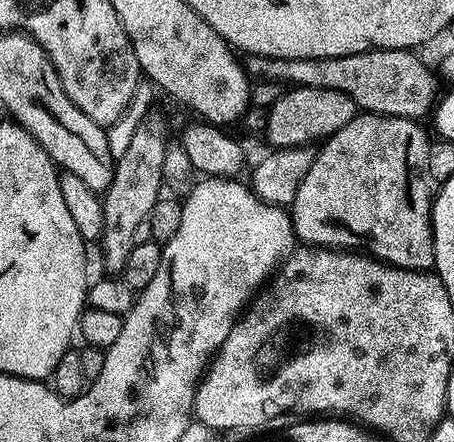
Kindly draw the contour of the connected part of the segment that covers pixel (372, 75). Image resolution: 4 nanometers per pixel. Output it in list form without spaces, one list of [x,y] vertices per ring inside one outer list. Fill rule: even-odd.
[[[373,48],[358,54],[347,54],[348,63],[332,63],[340,67],[340,75],[348,75],[348,87],[341,87],[357,105],[369,114],[402,116],[419,120],[433,110],[438,97],[431,71],[413,50],[382,50]]]

